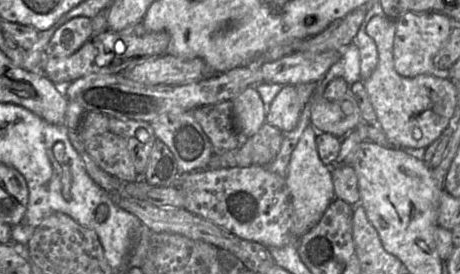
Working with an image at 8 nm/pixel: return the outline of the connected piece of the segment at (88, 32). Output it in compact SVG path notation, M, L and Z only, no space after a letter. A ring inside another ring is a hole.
M75 17L62 24L51 36L45 57L65 57L76 52L93 33L92 19Z

